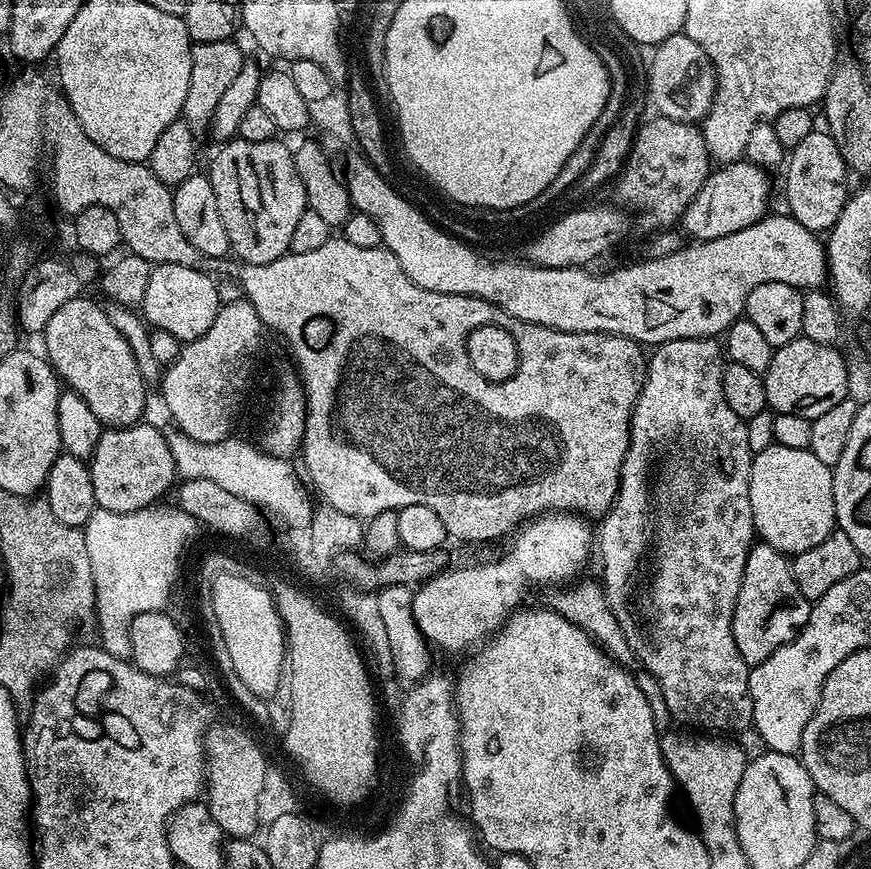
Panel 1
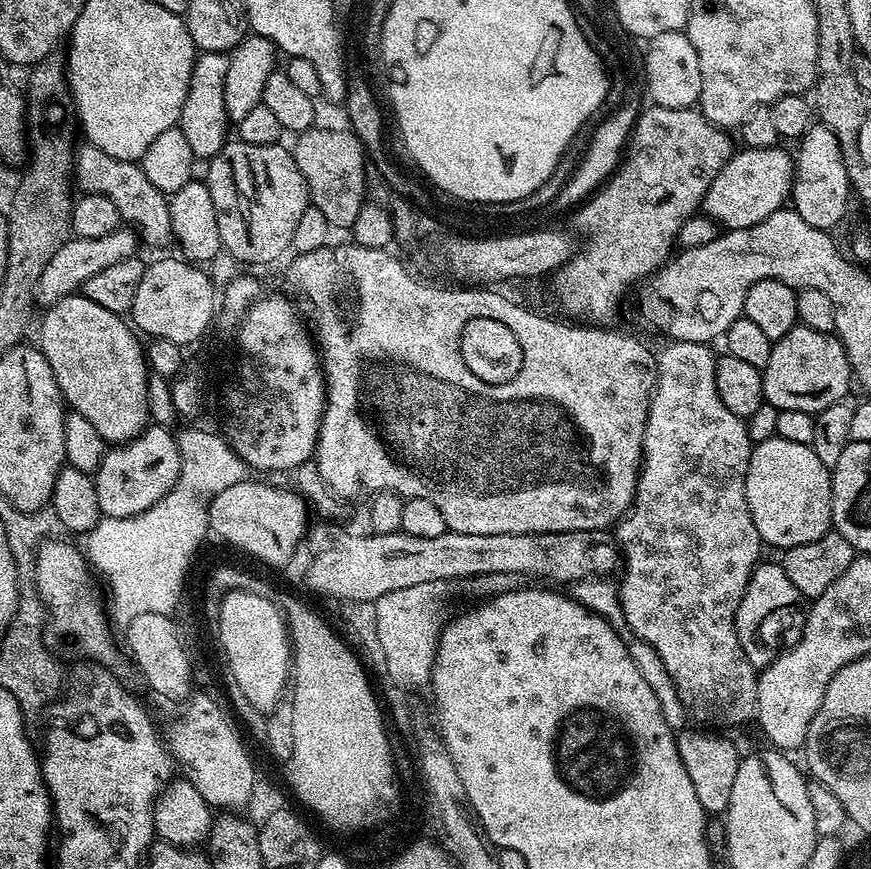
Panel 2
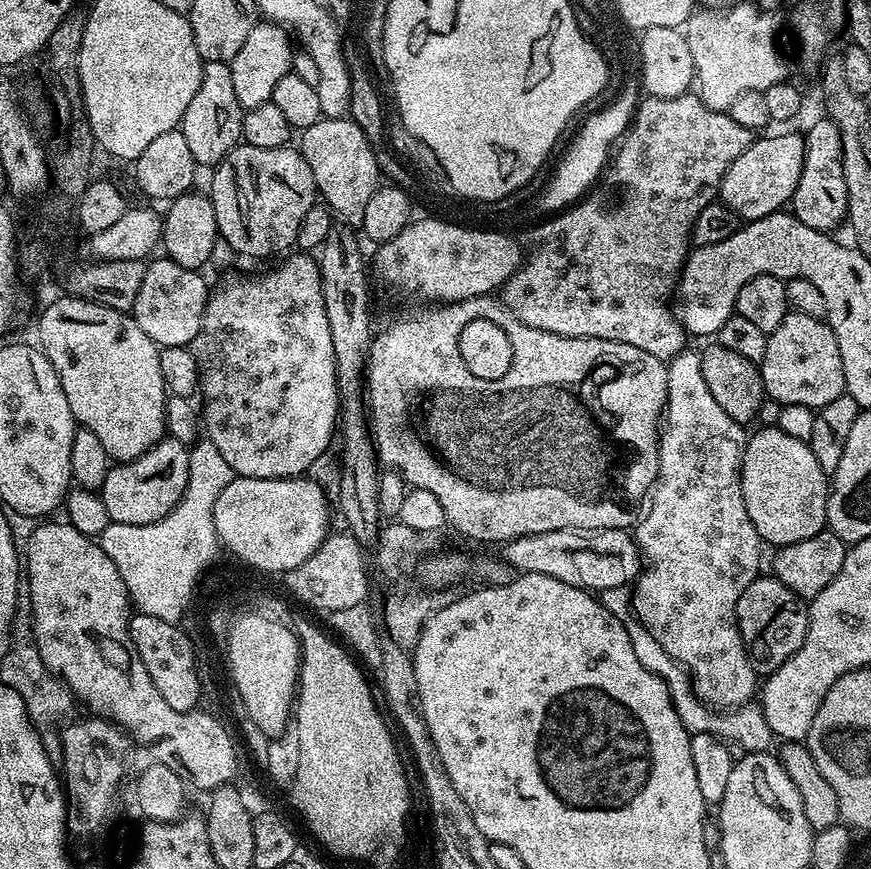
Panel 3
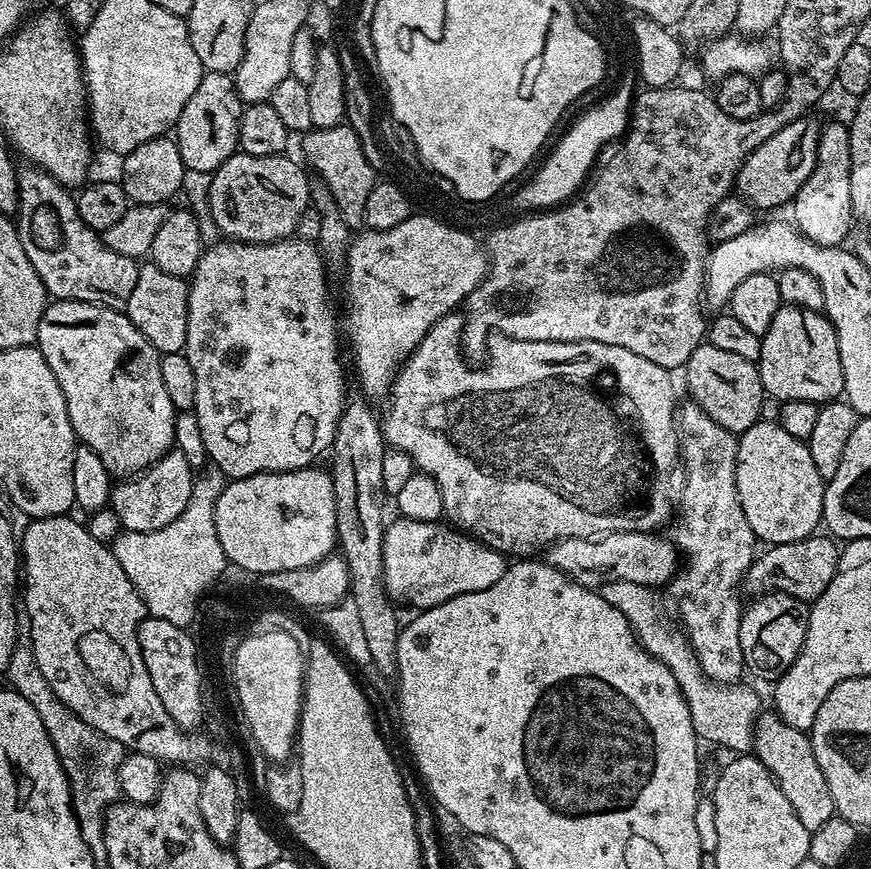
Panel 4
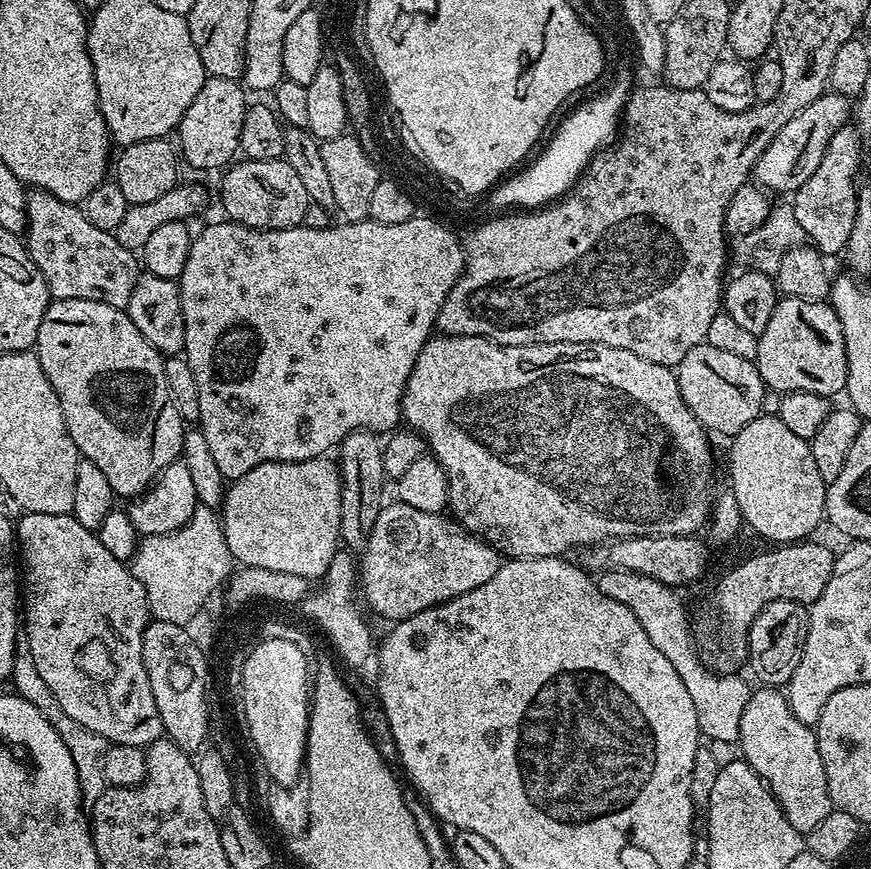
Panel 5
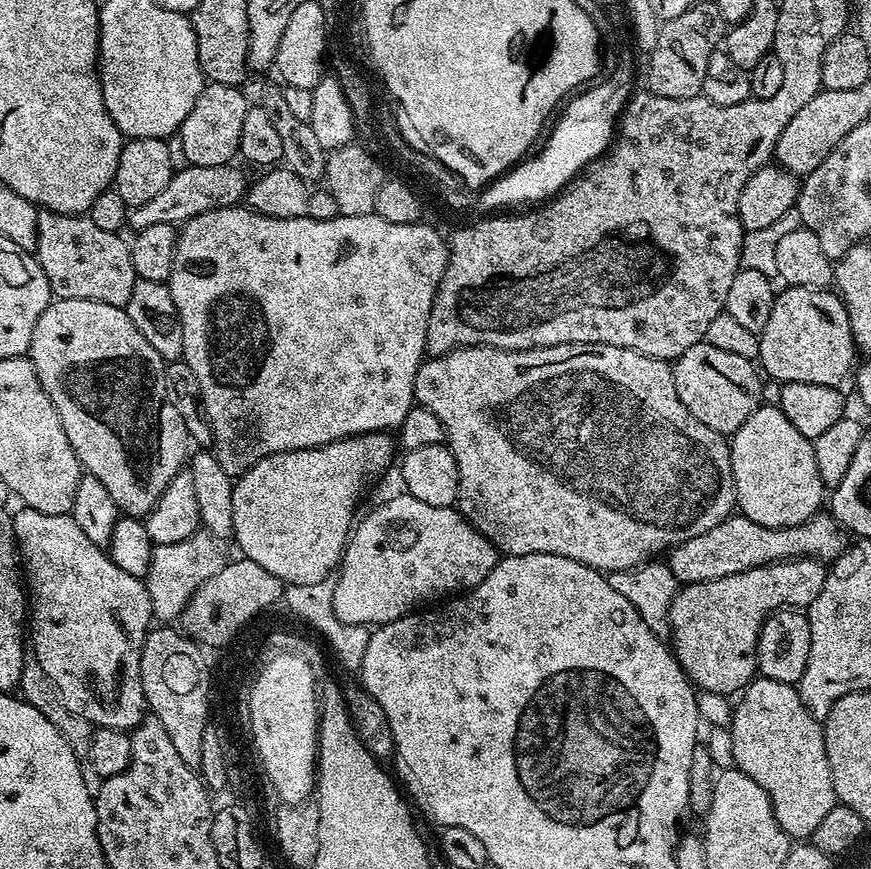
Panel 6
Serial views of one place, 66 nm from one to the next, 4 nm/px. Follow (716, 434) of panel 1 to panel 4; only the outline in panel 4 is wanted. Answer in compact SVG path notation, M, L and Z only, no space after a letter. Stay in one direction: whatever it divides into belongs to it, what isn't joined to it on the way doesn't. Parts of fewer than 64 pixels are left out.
M695 402L679 405L678 431L684 489L678 492L678 511L671 525L670 539L682 557L682 567L666 591L676 603L679 627L704 673L721 686L731 686L746 672L740 641L740 596L744 576L758 555L756 535L750 530L750 522L746 522L738 498L738 436L726 431Z

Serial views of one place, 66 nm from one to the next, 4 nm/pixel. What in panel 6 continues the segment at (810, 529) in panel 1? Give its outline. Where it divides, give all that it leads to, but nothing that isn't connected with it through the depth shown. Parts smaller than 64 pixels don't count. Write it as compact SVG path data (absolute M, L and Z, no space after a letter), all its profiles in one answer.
M762 406L742 422L738 431L731 433L732 473L736 487L736 502L739 511L750 522L767 528L789 528L806 522L821 511L820 503L825 503L826 489L818 474L818 462L814 462L812 441L807 440L798 430L794 430L790 418L782 414L778 406Z

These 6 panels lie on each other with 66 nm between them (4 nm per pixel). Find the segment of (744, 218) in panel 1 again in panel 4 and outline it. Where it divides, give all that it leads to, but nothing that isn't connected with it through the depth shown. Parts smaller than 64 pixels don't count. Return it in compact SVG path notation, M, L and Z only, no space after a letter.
M801 118L782 126L778 134L766 138L746 162L736 171L735 191L743 196L753 209L771 208L777 210L784 205L791 205L796 198L796 191L810 178L816 165L818 138L821 125L809 118Z

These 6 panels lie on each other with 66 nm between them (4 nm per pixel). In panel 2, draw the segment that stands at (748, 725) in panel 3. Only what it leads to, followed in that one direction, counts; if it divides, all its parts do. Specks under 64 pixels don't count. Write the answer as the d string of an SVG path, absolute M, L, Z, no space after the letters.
M608 578L579 580L577 584L571 585L570 595L581 606L601 616L626 641L630 658L634 662L634 666L638 666L638 674L642 674L642 678L646 678L646 683L650 686L650 690L654 690L654 698L658 698L658 706L662 706L662 718L666 718L666 722L673 730L683 729L685 727L684 720L686 721L686 713L682 698L678 698L678 690L674 686L674 682L670 678L666 666L662 666L662 660L658 658L655 650L646 642L642 642L642 638L632 635L630 626L622 614L620 593L617 585L613 581L611 584L610 581L611 579Z

